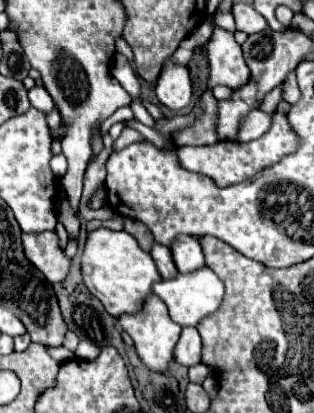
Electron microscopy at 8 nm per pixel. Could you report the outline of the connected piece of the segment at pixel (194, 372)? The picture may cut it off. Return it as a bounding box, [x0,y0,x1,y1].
[189,364,209,384]

